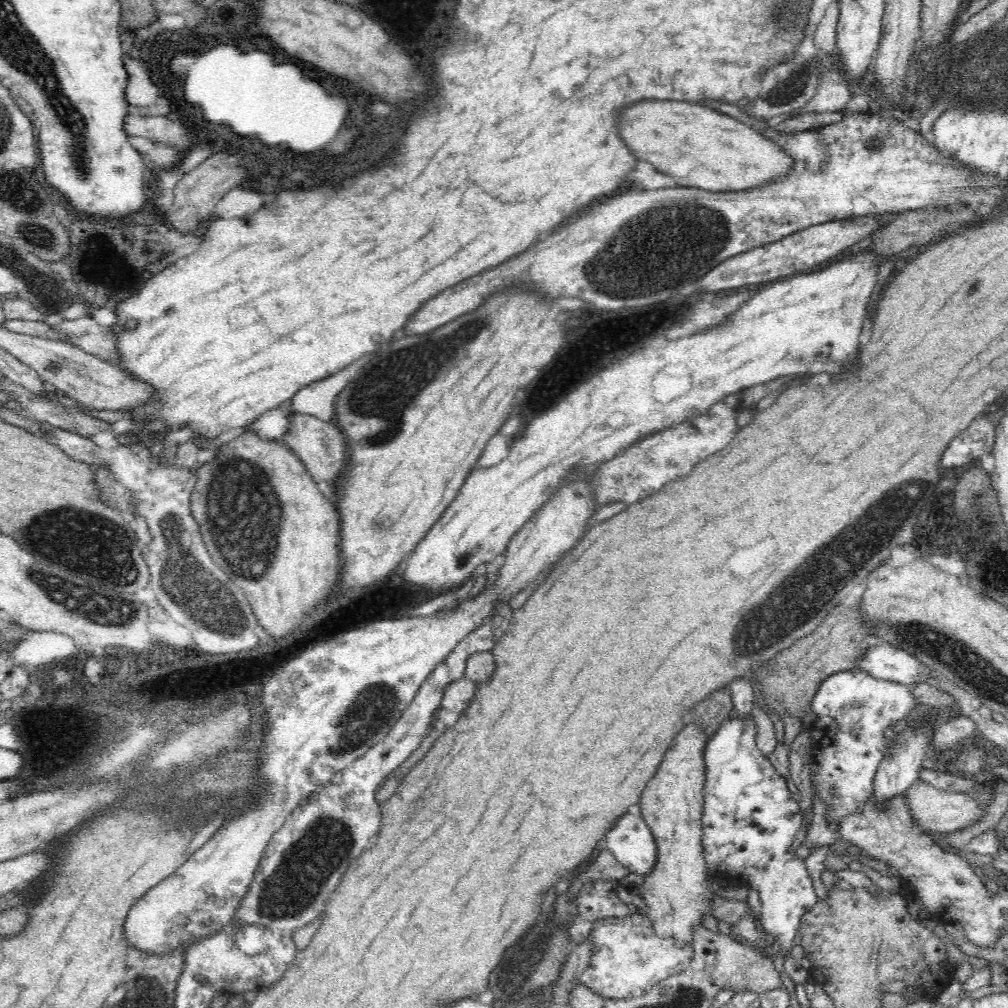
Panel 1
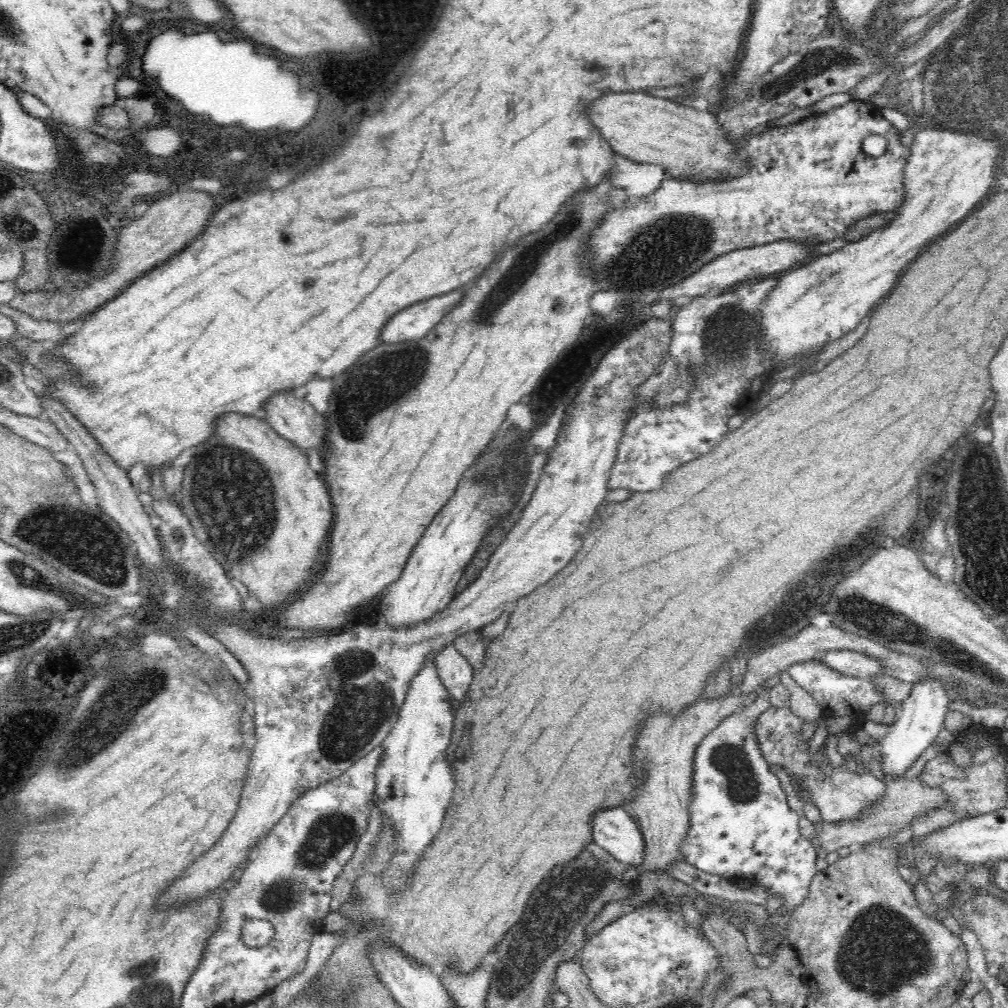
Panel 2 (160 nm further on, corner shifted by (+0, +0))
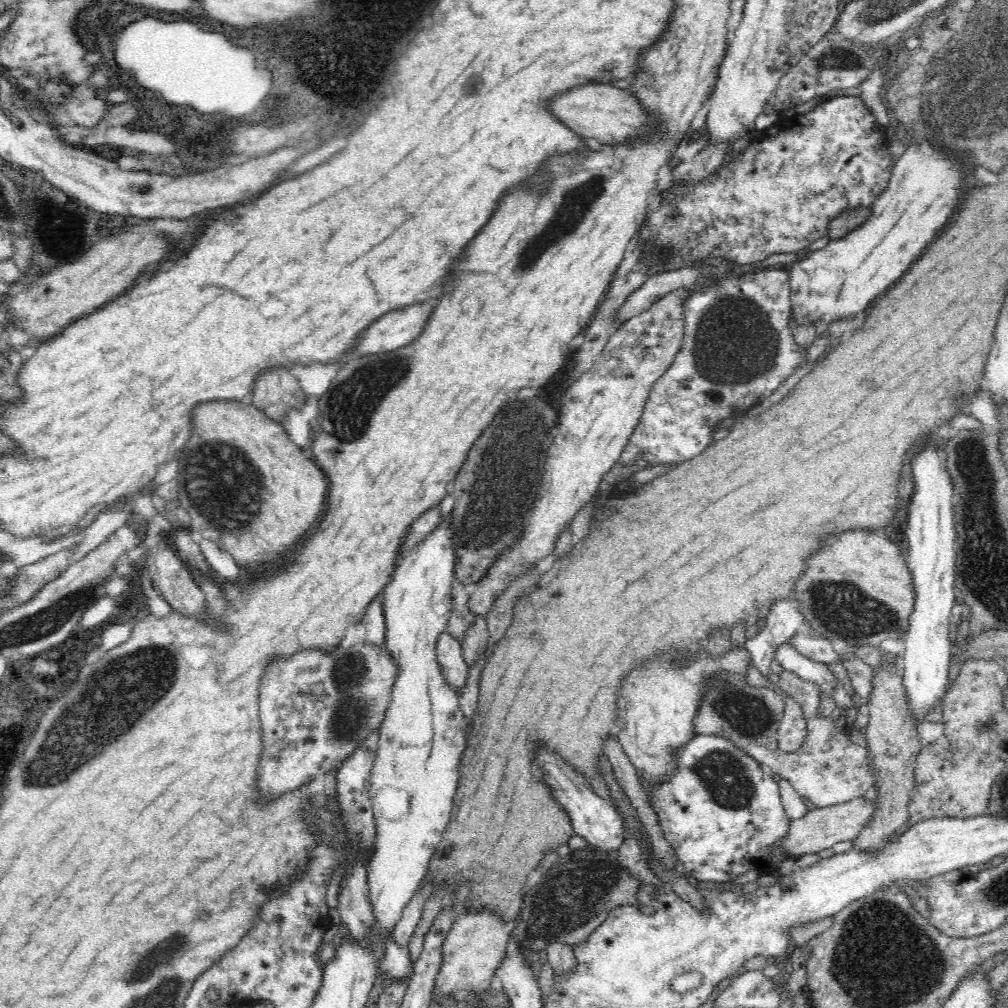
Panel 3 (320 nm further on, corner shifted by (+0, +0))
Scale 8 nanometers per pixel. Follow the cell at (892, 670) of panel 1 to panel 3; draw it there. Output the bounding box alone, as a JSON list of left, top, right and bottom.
[789,632,844,664]

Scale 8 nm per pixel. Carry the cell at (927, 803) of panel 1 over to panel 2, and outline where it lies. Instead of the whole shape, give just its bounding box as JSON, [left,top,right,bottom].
[814,778,946,852]

